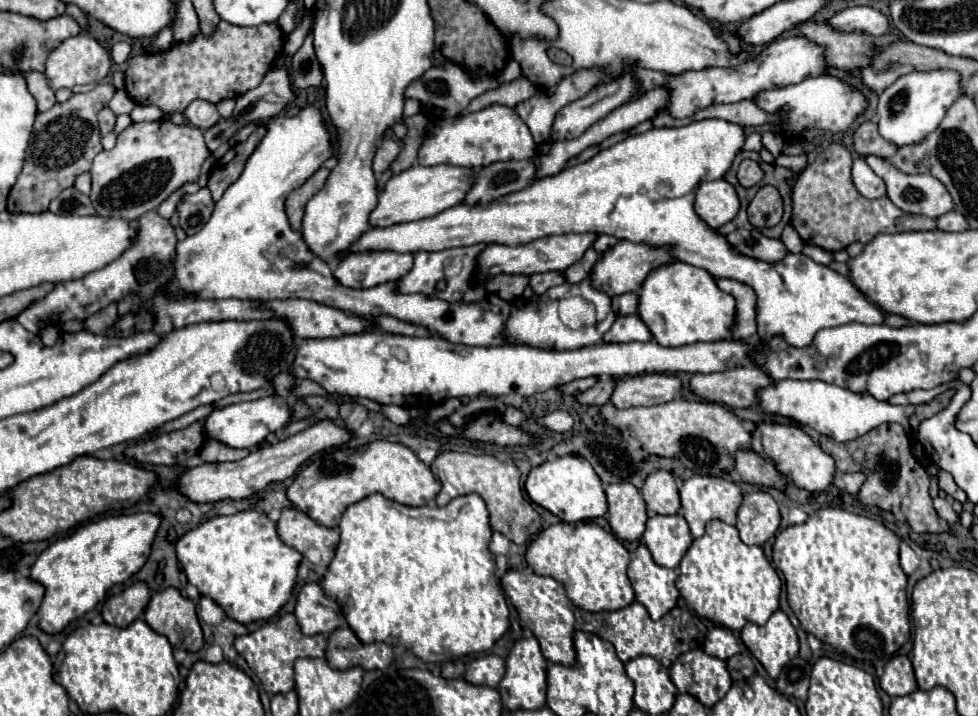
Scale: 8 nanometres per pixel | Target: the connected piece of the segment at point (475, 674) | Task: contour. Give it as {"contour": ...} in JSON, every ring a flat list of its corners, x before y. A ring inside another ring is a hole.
{"contour":[[486,654,486,656,474,658,468,664,464,680,470,684,496,688,498,682,502,680,502,672,504,672,504,660,496,654]]}

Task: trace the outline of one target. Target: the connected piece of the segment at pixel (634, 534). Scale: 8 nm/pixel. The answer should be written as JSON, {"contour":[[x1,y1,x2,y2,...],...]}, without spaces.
{"contour":[[630,482,608,484,608,522,620,540,638,540,646,528,646,504,642,494]]}

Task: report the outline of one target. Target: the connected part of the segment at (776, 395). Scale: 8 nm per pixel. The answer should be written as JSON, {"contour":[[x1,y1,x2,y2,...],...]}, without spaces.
{"contour":[[780,380,768,388,762,388,758,392,758,400,760,400,760,406,766,408,766,412,794,418,796,422,808,424,810,428,818,430,820,434,824,434,836,442,848,442,848,440,860,438,884,422,898,422,910,434,912,442,918,442,918,426,926,418,932,418,934,414,938,414,942,408,948,406,950,392,954,392,954,390,946,390,944,394,938,394,928,404,892,406,890,402,880,402,870,394,852,392,848,388,826,384,822,380]]}

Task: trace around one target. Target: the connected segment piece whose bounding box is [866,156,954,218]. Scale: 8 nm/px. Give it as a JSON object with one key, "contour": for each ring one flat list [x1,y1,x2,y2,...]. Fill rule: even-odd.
{"contour":[[866,156,866,162,868,166,886,182,886,188,888,188,888,198,904,212,910,212,910,214,922,214,922,216,930,216,930,218,938,218,946,212,952,212,954,210,954,202,952,202,952,196,950,192,946,190,946,186,930,176,930,174,906,174,902,170,898,170,894,164,890,164,886,158,878,158,878,156]]}

